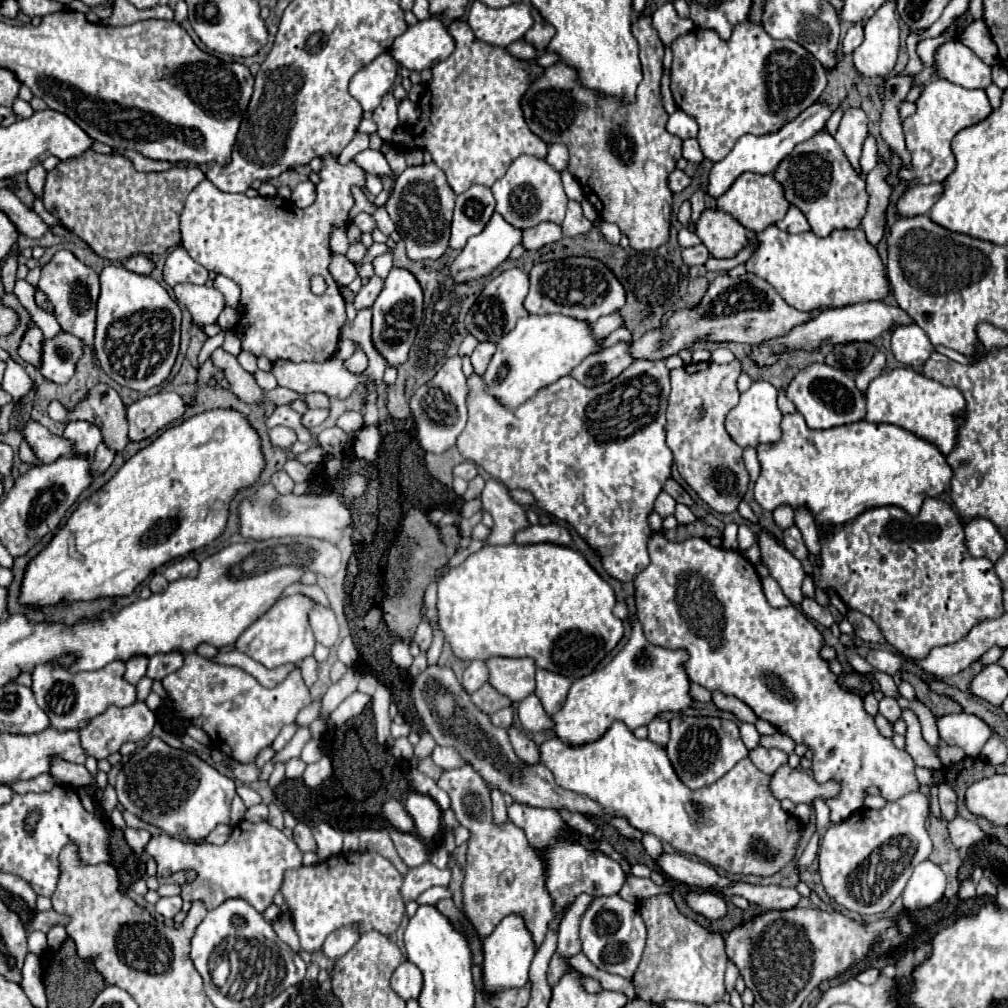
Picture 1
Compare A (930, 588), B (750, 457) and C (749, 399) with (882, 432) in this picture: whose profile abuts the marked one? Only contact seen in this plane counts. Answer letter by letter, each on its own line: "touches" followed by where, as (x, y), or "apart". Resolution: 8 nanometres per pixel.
A: touches (882, 505)
B: touches (759, 465)
C: touches (778, 439)

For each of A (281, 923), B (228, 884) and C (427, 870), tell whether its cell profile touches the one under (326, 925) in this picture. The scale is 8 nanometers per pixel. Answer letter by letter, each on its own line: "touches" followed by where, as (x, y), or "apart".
A: touches (295, 930)
B: touches (284, 873)
C: touches (400, 890)

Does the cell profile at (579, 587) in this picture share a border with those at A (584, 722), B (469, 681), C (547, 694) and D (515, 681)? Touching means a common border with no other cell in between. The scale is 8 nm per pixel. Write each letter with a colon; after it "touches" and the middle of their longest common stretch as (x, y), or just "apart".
A: touches (584, 675)
B: touches (477, 659)
C: touches (556, 672)
D: touches (514, 657)

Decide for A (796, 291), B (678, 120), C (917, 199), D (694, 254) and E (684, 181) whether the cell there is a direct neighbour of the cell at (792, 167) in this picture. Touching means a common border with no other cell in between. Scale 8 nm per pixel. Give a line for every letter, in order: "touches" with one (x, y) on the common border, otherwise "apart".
A: touches (832, 231)
B: apart
C: apart
D: apart
E: apart

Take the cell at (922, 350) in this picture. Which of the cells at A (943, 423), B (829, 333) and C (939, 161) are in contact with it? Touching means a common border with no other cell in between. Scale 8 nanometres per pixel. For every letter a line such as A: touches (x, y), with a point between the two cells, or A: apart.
A: touches (909, 366)
B: touches (905, 324)
C: apart

